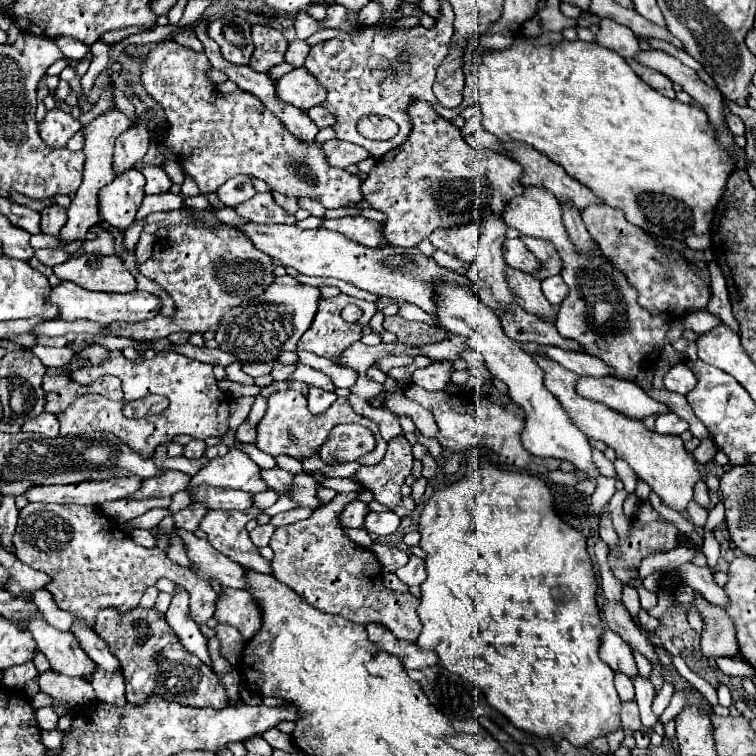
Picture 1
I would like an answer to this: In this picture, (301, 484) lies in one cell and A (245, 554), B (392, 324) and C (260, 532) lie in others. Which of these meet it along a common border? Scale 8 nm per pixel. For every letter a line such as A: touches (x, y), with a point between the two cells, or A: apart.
A: touches (294, 500)
B: apart
C: apart

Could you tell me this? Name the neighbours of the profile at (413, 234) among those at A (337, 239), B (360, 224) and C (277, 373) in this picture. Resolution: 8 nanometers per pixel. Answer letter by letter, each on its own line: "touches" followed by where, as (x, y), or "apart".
A: touches (401, 247)
B: touches (384, 234)
C: apart

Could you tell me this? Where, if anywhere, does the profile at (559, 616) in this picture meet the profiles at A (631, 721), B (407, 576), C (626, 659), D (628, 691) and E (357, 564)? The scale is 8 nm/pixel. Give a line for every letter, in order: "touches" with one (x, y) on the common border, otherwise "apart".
A: touches (620, 714)
B: touches (425, 572)
C: touches (600, 656)
D: touches (616, 688)
E: touches (420, 620)

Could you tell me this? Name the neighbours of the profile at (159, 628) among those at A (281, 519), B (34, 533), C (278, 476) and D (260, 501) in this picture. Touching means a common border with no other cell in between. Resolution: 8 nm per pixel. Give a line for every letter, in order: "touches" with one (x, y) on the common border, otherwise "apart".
A: apart
B: touches (115, 610)
C: apart
D: apart

